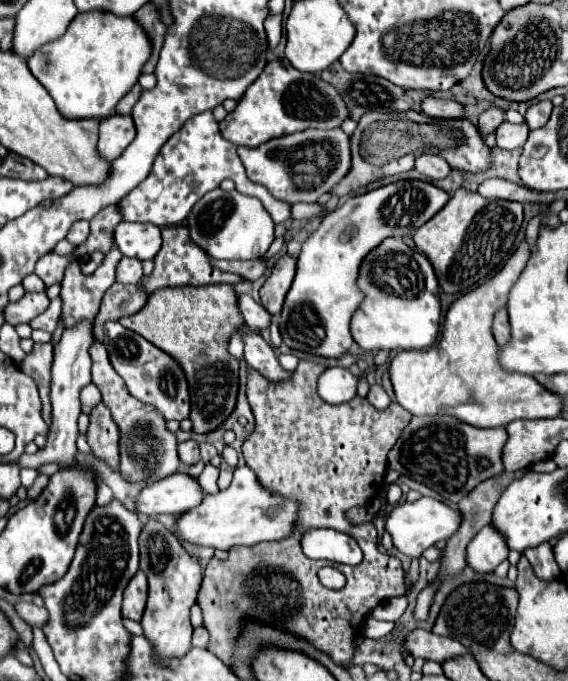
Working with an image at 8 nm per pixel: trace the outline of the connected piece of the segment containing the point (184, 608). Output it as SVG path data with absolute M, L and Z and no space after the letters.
M149 519L139 535L139 567L149 579L149 599L141 619L145 637L157 647L159 659L181 657L191 649L191 621L189 609L197 601L203 571L199 559L183 549L177 537L155 519Z

